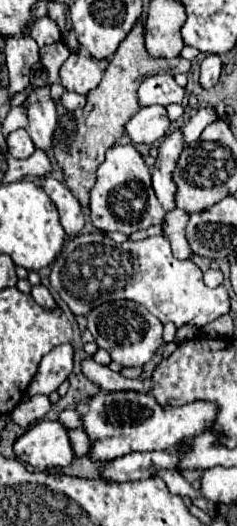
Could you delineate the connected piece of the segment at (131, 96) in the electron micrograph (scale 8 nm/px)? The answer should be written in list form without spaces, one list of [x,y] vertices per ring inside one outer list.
[[[135,24],[111,58],[99,86],[87,94],[87,104],[77,110],[67,110],[63,116],[59,116],[51,144],[51,156],[63,172],[63,180],[71,184],[71,192],[83,208],[89,204],[89,190],[95,184],[95,170],[105,158],[107,148],[111,148],[123,136],[125,124],[139,112],[137,88],[143,78],[159,72],[175,76],[179,72],[187,72],[189,66],[191,62],[181,56],[171,60],[149,56],[143,46],[143,26]]]

